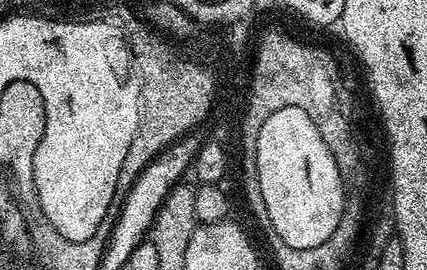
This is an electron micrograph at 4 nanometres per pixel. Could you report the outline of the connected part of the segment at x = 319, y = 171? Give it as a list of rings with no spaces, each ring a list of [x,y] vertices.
[[[289,107],[280,109],[280,114],[272,113],[264,121],[259,129],[262,135],[262,147],[258,147],[258,156],[255,157],[254,167],[257,168],[257,185],[264,193],[264,201],[260,205],[261,210],[266,210],[266,219],[270,222],[270,231],[284,241],[292,249],[312,249],[328,237],[332,237],[332,229],[340,221],[342,211],[345,207],[346,188],[344,176],[336,165],[334,155],[324,145],[324,137],[320,137],[320,129],[312,121],[304,109]]]

